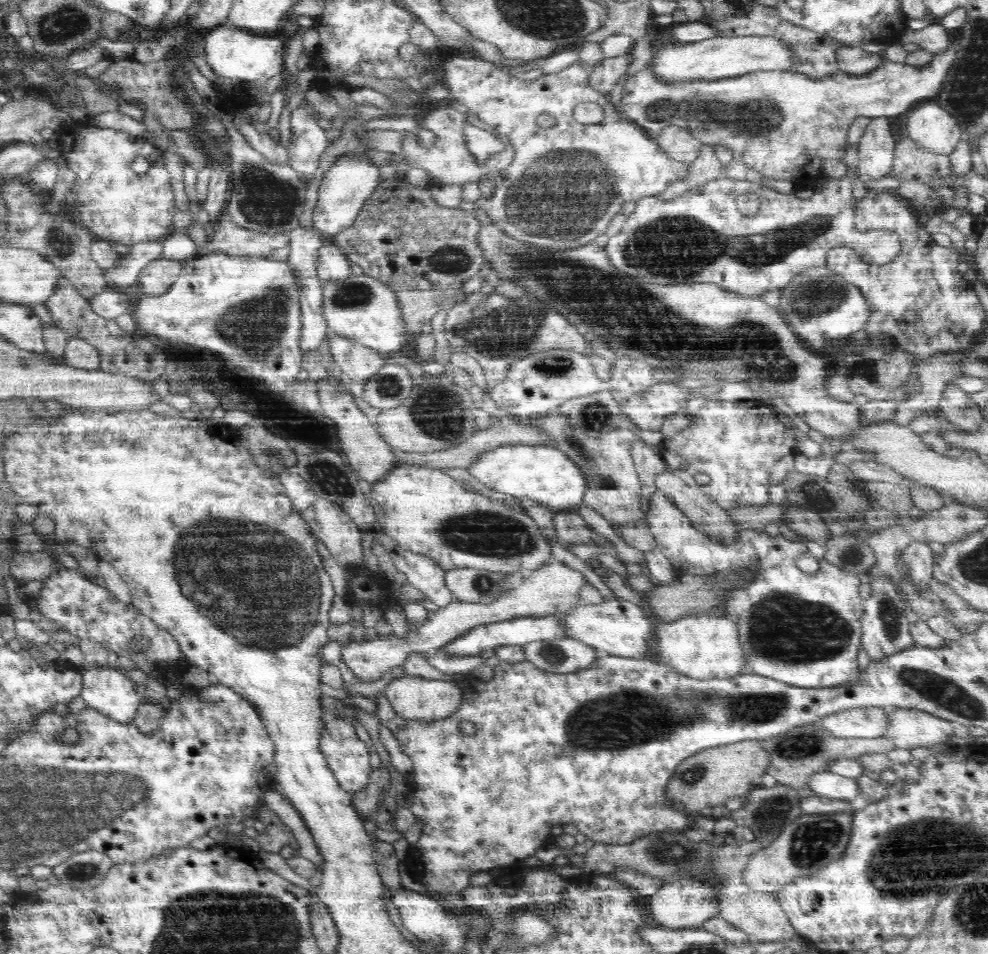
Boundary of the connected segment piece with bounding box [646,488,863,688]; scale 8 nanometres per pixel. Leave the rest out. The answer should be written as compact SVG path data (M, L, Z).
M656 489L646 512L648 524L658 550L670 561L676 576L685 574L711 575L719 572L749 568L749 586L737 587L721 604L720 610L734 620L738 627L738 639L747 658L746 671L768 677L800 688L832 688L848 682L856 682L861 676L858 668L858 652L862 648L861 620L863 600L860 598L860 580L857 574L844 572L824 559L814 574L804 574L796 566L796 556L806 552L806 542L792 542L780 535L776 538L763 530L741 530L732 545L724 545L712 536L700 533L685 514L676 508L668 495Z

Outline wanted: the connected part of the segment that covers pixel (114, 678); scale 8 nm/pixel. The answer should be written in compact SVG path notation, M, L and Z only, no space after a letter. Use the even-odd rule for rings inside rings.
M119 665L91 668L82 671L81 697L86 706L96 709L108 718L129 723L144 699L138 695L134 683L119 670Z

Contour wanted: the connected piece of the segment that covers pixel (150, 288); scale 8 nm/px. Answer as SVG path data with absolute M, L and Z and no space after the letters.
M159 258L148 263L140 273L138 283L145 295L164 294L178 278L186 260Z

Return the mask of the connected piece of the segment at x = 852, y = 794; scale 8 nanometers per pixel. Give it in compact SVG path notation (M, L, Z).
M828 770L813 774L804 783L814 792L830 799L852 801L860 794L860 785L855 778L848 778Z

